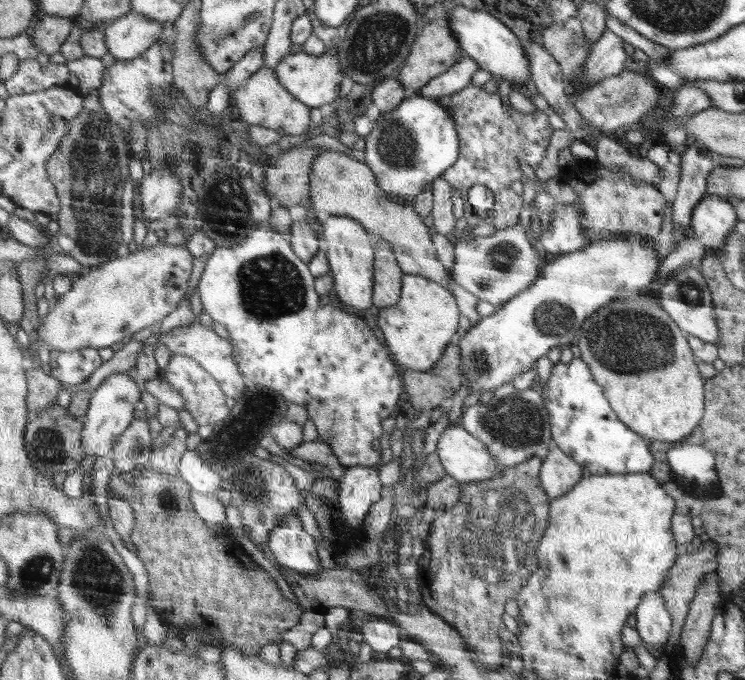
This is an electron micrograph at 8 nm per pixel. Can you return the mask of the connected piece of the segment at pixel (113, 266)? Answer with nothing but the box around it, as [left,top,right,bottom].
[39,241,194,353]

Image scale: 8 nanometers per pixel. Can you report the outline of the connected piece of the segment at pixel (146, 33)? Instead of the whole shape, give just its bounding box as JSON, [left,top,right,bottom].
[106,12,168,61]

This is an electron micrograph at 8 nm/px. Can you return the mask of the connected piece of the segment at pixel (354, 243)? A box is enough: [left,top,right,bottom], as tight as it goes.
[320,215,376,312]

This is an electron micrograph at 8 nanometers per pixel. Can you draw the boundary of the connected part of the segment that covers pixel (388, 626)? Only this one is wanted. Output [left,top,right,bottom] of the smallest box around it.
[360,616,402,657]

